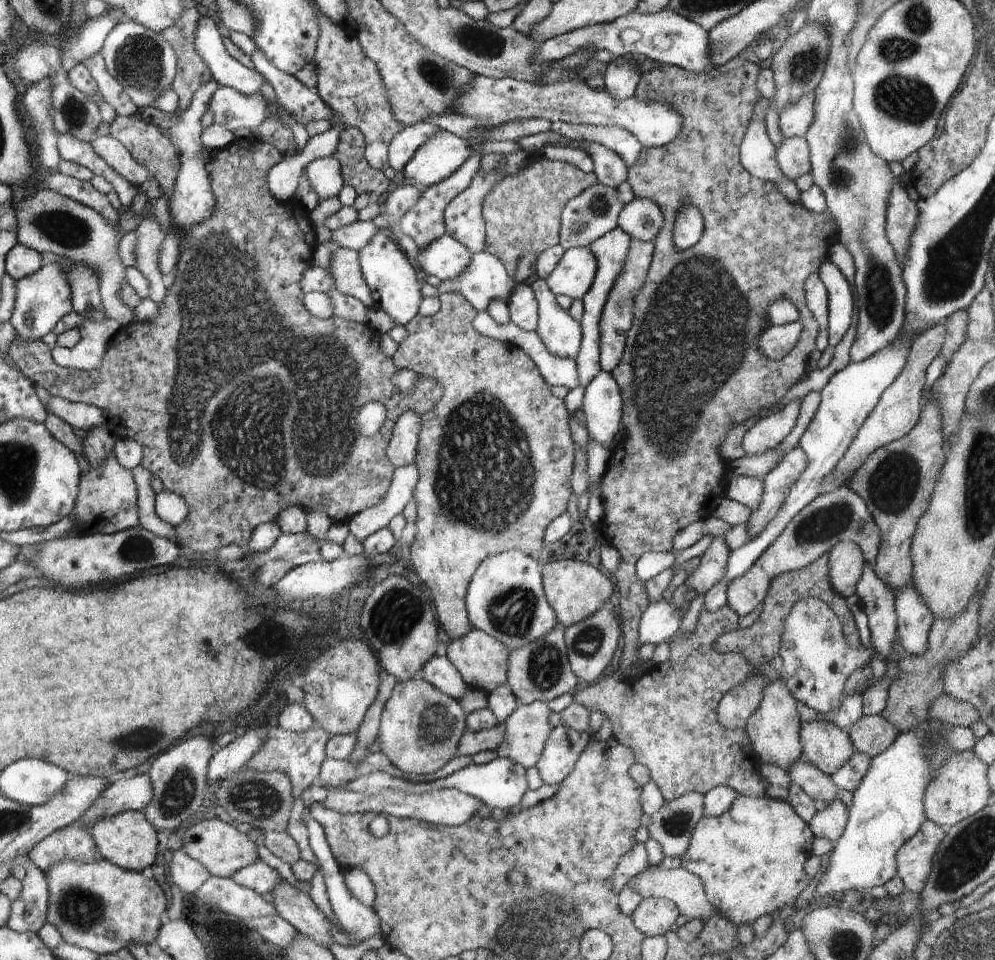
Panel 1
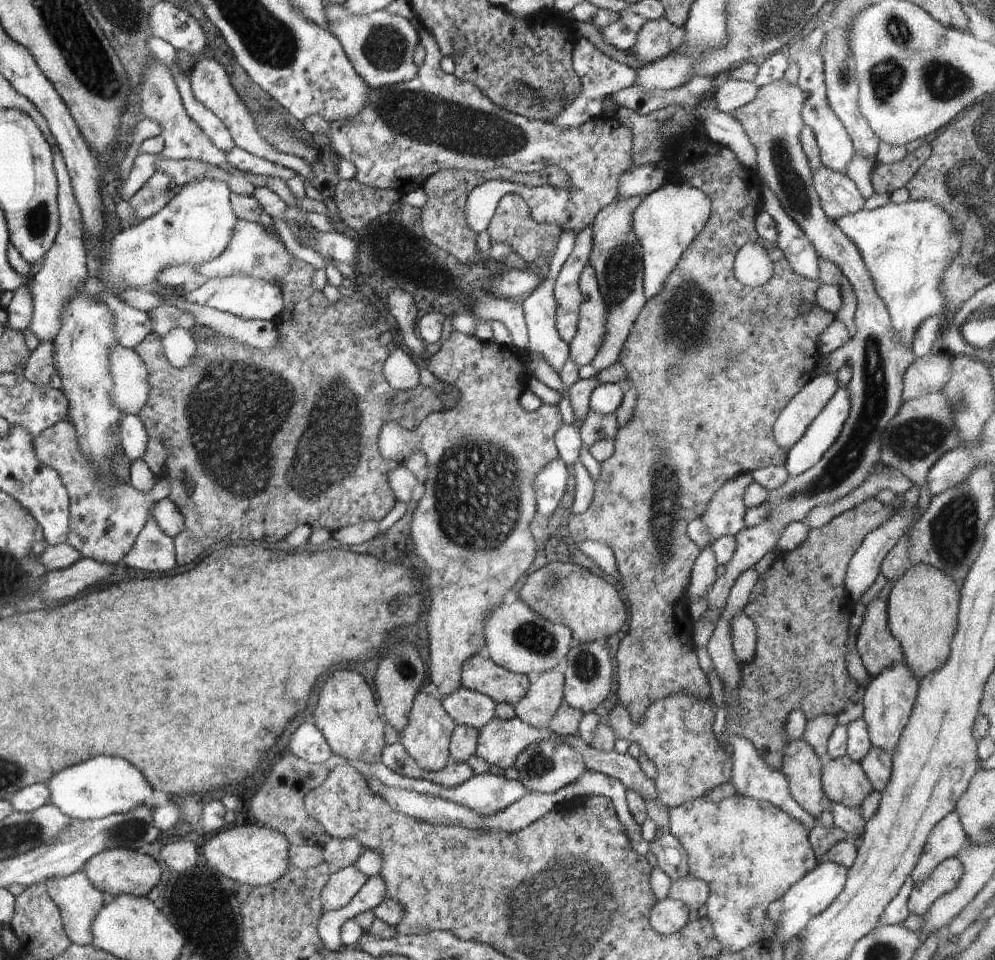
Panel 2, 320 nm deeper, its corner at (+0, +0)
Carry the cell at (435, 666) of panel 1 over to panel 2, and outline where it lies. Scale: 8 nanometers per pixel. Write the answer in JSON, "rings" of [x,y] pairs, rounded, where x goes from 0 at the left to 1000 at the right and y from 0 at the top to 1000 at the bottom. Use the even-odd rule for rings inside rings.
{"rings":[[[463,715],[457,723],[444,726],[442,730],[459,755],[482,760],[497,747],[498,732],[491,725],[473,720],[466,715]]]}

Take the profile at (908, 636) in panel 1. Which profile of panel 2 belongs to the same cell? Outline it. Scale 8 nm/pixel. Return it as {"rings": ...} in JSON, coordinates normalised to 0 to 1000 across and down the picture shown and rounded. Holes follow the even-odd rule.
{"rings":[[[907,688],[903,692],[894,693],[871,713],[867,727],[867,745],[864,748],[871,754],[874,773],[881,780],[894,785],[898,783],[917,744],[924,710]]]}

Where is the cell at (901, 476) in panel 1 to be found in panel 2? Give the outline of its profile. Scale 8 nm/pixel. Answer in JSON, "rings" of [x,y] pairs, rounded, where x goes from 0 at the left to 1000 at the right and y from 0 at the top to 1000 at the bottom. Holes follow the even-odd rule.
{"rings":[[[892,605],[882,622],[874,627],[868,635],[868,644],[864,654],[861,656],[861,680],[864,682],[868,696],[877,707],[894,693],[903,692],[908,688],[908,677],[905,668],[894,658],[892,654],[891,623],[898,607]]]}

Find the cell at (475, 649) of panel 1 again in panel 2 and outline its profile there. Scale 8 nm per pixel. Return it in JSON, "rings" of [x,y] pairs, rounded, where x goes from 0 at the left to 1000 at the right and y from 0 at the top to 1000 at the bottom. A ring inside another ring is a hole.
{"rings":[[[487,680],[473,683],[466,689],[463,696],[464,715],[491,725],[497,732],[509,732],[517,735],[531,721],[533,711],[533,705],[520,703],[511,697],[505,696],[494,690]]]}

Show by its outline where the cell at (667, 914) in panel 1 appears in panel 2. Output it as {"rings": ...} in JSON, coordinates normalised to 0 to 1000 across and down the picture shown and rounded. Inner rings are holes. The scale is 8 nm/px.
{"rings":[[[673,934],[661,939],[653,949],[653,965],[663,973],[682,970],[691,960],[692,946],[686,940]]]}

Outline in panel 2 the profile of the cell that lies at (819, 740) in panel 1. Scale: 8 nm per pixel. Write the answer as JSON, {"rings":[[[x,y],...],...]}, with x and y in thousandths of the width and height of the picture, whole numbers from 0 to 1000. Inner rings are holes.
{"rings":[[[852,786],[827,794],[825,814],[829,834],[862,844],[866,834],[878,824],[864,795],[854,792]]]}

